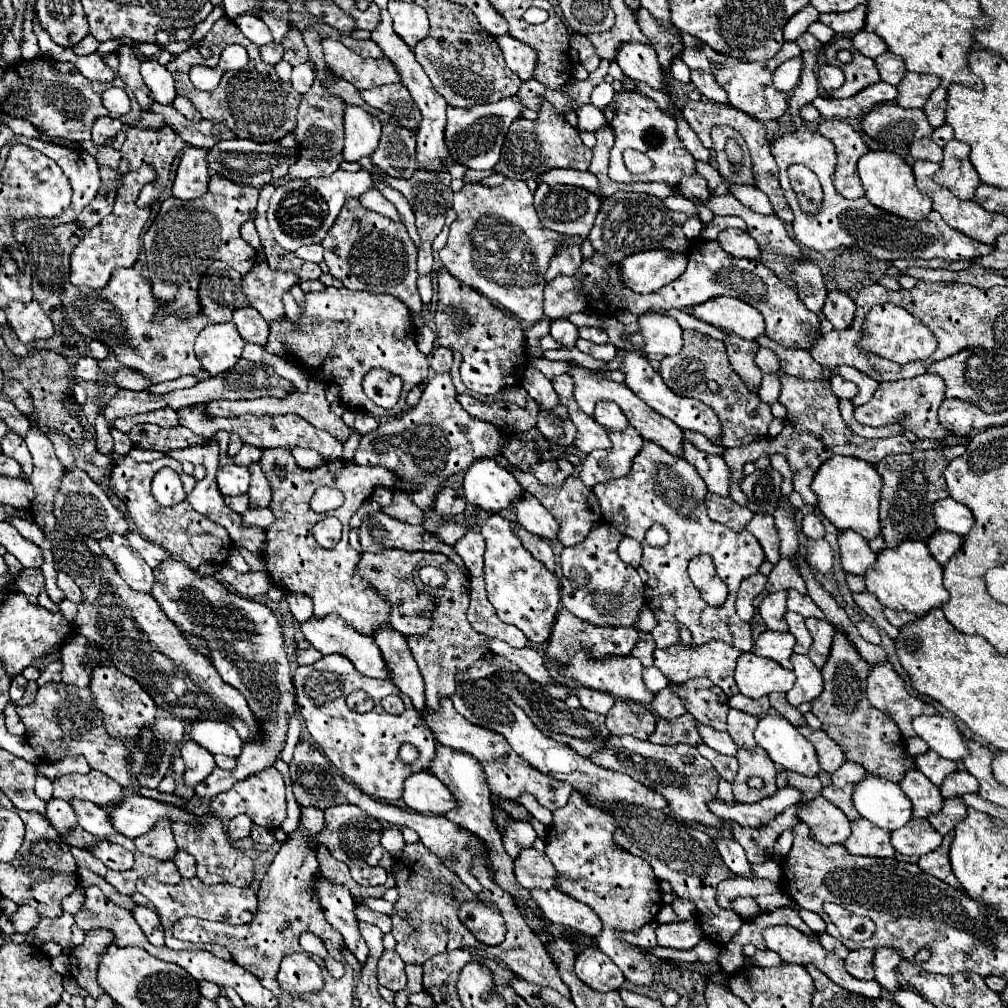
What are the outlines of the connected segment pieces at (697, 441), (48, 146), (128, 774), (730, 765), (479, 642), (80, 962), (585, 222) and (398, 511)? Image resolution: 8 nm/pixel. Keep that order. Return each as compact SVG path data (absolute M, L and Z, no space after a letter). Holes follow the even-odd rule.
M685 430L684 438L688 439L688 441L696 445L698 449L706 453L723 456L725 452L725 448L723 446L711 443L705 436L698 432Z
M16 135L12 141L14 141L14 143L28 145L28 147L36 147L36 149L38 149L38 151L42 151L44 155L48 155L52 161L56 161L56 163L60 165L60 169L64 171L64 175L68 177L68 181L70 181L72 189L74 189L74 195L72 195L72 205L70 205L70 209L66 211L66 215L62 215L62 217L58 217L58 219L50 219L50 221L48 221L48 219L26 221L26 223L22 223L22 227L20 227L20 229L16 229L16 241L24 243L26 233L28 233L30 229L38 227L38 225L58 227L58 225L64 225L64 223L72 223L72 219L76 219L76 215L80 215L80 211L82 211L88 203L92 203L92 199L96 197L96 193L98 193L98 189L100 189L100 169L98 169L96 159L94 159L88 151L84 151L84 149L70 149L70 147L62 147L62 145L54 145L54 143L44 143L44 141L40 141L40 139L18 137L18 135Z
M48 683L38 687L38 695L32 705L16 707L16 711L26 725L26 741L36 751L40 761L54 763L64 757L84 757L92 769L106 773L122 787L132 785L132 771L128 761L130 751L124 743L116 743L116 739L104 731L100 709L96 707L88 689L68 687L64 683Z
M704 743L698 747L698 751L700 751L702 757L706 757L706 759L714 765L714 769L720 773L722 779L726 779L728 783L734 783L734 777L736 777L736 773L738 773L738 761L736 761L734 757L720 755L720 753L716 753L714 749L710 749L710 747L704 745Z
M450 563L450 569L446 569L446 585L433 589L427 587L420 580L418 571L421 567L415 567L413 571L414 583L424 592L436 595L440 599L440 605L436 607L434 613L434 621L436 625L430 627L430 631L424 635L411 635L407 637L408 645L412 649L412 655L420 667L420 673L424 677L426 683L426 709L428 715L434 715L440 709L440 701L442 699L450 699L460 681L456 679L460 673L464 673L466 669L470 669L488 649L484 647L484 635L480 635L478 631L472 631L468 619L466 619L466 609L468 609L468 583L466 577L462 575L462 571ZM418 639L421 641L412 641Z
M88 931L86 941L80 947L74 947L74 951L70 953L70 975L94 999L98 999L104 993L96 981L96 975L98 975L100 955L104 955L110 943L112 935L108 935L108 931Z
M538 185L536 193L534 193L534 207L536 213L542 221L544 227L554 229L558 233L566 233L566 235L580 235L584 237L584 257L590 257L594 253L590 241L588 241L588 233L592 229L592 223L596 219L596 213L600 209L600 199L596 199L596 195L592 195L590 191L584 191L580 187L572 187L572 185Z
M394 491L394 499L392 505L388 505L384 509L390 517L412 523L412 525L420 525L420 511L416 511L416 507L412 507L412 503L408 503L408 499L404 499L404 495L400 495L400 491Z

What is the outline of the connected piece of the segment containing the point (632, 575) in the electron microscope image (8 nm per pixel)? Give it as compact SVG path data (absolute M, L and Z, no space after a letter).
M602 523L596 529L592 529L582 543L572 545L572 547L564 547L564 551L560 555L562 605L570 613L580 617L582 621L588 621L588 623L598 625L598 627L632 627L636 623L638 609L642 607L642 603L646 603L644 583L642 583L638 571L634 567L626 565L616 553L616 547L620 541L622 541L622 533L616 531L616 527L612 527L610 523Z

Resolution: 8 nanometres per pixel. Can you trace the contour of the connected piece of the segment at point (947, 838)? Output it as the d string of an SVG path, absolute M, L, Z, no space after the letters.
M950 831L948 835L944 835L944 841L938 849L934 849L932 853L926 853L920 857L918 861L918 867L924 869L924 873L948 883L950 887L956 887L962 891L962 885L960 881L956 879L956 875L952 875L952 867L950 867L950 859L948 859L948 851L950 851L950 845L952 845L952 839L954 839L954 833Z

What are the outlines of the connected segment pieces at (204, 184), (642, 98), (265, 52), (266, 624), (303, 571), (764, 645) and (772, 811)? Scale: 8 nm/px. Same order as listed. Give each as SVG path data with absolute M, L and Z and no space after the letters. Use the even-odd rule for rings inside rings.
M186 149L182 155L182 161L176 171L176 179L172 185L172 195L182 201L198 199L208 191L208 163L206 163L204 149Z
M622 91L616 93L612 103L608 105L614 109L614 117L608 123L616 141L614 147L610 151L610 179L616 183L666 183L668 187L678 187L682 177L690 177L696 175L696 159L692 159L692 155L688 153L688 149L684 149L684 143L680 141L678 133L676 133L676 121L666 115L656 101L652 101L648 95L642 95L638 91ZM626 149L636 149L646 153L652 161L654 161L654 169L648 175L632 175L626 171L624 161L622 161L622 153Z
M268 43L264 47L258 47L260 49L260 57L264 63L270 63L274 65L276 61L282 61L282 55L284 55L284 49L280 43Z
M168 557L154 569L152 597L180 631L202 637L208 643L212 665L228 685L246 697L264 731L260 743L244 743L238 765L232 771L216 767L216 771L194 787L194 793L200 799L212 799L214 795L228 791L238 779L270 767L284 749L288 719L294 713L294 685L288 653L284 651L282 629L268 605L230 593L214 577L202 577L174 557Z
M262 449L262 459L260 467L270 481L272 489L272 500L270 509L276 515L276 523L268 527L268 539L264 547L264 559L268 573L276 587L288 591L288 593L304 593L312 599L314 603L314 615L318 619L324 619L324 615L340 615L348 625L352 625L356 631L364 635L372 635L372 629L376 629L376 623L388 621L388 603L364 583L364 579L354 579L354 567L360 561L360 553L350 549L348 545L348 521L350 521L354 511L372 495L372 491L380 485L384 487L400 487L396 479L392 479L390 471L384 471L384 467L362 467L356 463L344 463L344 461L332 461L324 463L318 469L302 469L292 453L288 449ZM272 465L282 465L286 469L286 477L278 479L272 471ZM322 485L336 487L344 491L346 495L346 505L340 509L329 513L340 519L344 525L342 529L342 539L334 549L324 549L316 543L312 537L312 527L320 521L320 517L325 517L328 513L317 513L310 509L310 497L314 491Z
M764 631L756 643L754 643L754 653L774 659L780 663L784 669L792 669L790 655L794 647L794 637L790 633L774 633L774 631Z
M784 787L784 789L778 789L772 797L760 801L760 803L732 803L732 805L726 805L726 803L720 803L720 801L712 801L708 803L708 807L712 807L712 811L728 821L728 819L734 819L736 823L744 825L744 827L766 827L772 823L772 819L776 819L776 815L780 815L786 807L794 805L800 801L800 791L796 791L794 787Z

